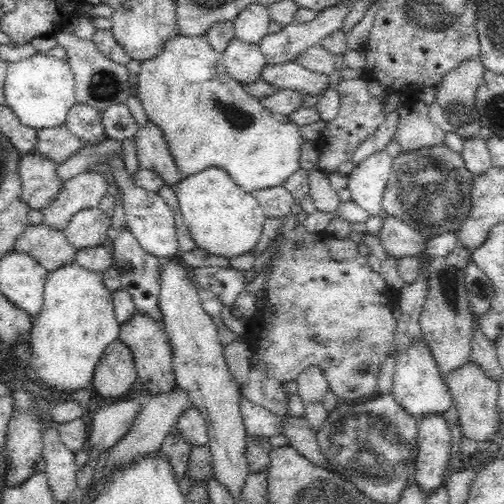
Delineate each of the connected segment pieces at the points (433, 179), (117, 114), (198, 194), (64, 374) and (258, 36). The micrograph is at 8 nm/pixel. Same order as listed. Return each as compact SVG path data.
M445 142L401 151L393 158L392 174L381 205L390 216L404 221L425 238L458 231L471 208L474 178L461 153L454 152Z
M112 104L100 111L105 136L118 140L131 139L141 127L126 104Z
M209 166L186 175L177 182L175 193L181 214L198 247L231 259L238 253L254 248L260 240L267 216L259 202L236 184L226 169Z
M74 262L61 264L48 273L42 311L32 318L32 354L28 360L30 374L36 376L36 382L42 388L52 386L60 392L89 389L98 360L104 355L106 347L119 340L120 325L115 318L113 292L102 281L102 274L103 272L86 269L84 265L80 266Z
M260 3L247 4L233 20L235 37L250 43L259 43L268 34L270 22L268 7Z

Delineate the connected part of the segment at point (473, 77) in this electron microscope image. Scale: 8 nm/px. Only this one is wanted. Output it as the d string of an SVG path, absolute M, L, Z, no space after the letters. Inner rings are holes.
M479 56L463 60L456 68L444 73L441 81L436 85L436 98L431 105L429 117L438 128L446 132L456 132L464 138L478 136L482 126L479 112L476 110L476 96L478 86L484 82L486 67Z

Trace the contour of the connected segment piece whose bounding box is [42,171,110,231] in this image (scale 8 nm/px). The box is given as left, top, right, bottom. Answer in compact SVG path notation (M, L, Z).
M84 171L65 180L58 198L42 209L44 223L64 231L75 212L81 208L99 207L108 186L108 178L96 171Z

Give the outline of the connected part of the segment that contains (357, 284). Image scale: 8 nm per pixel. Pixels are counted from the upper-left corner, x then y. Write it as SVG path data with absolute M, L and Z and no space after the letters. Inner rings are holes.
M296 212L284 217L280 232L283 232L284 240L272 257L273 273L264 288L267 302L247 324L245 339L253 352L251 363L263 364L271 378L284 382L297 380L305 368L319 366L339 400L355 402L370 398L377 393L381 366L391 351L397 332L394 310L386 296L388 285L380 273L368 265L366 257L358 253L355 240L350 237L342 240L320 238L317 233L310 234L303 229L303 223L297 222ZM312 336L319 336L321 343L312 342Z

